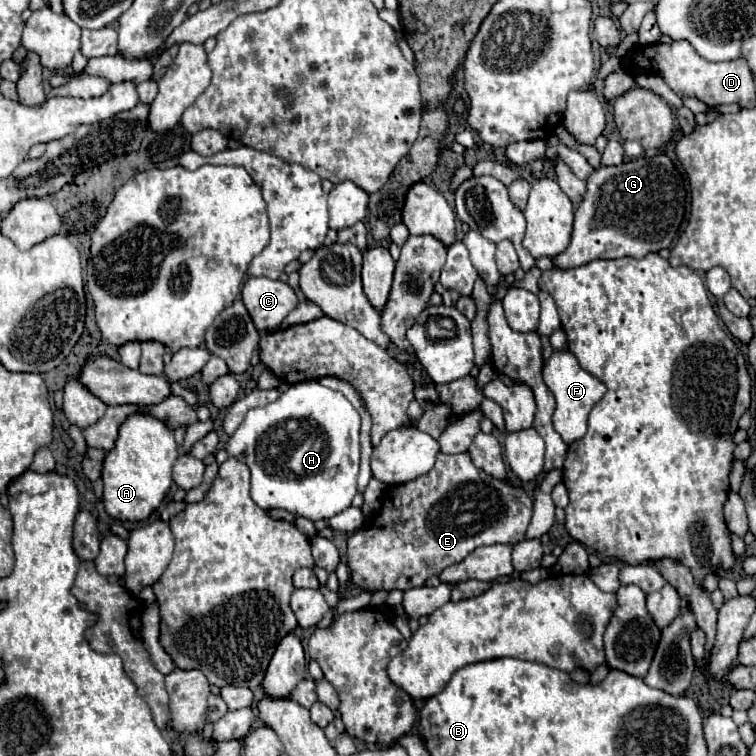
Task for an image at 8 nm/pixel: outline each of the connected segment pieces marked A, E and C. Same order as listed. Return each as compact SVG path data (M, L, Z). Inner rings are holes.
M130 415L120 425L120 435L108 457L104 459L104 507L118 521L146 521L166 499L172 487L172 465L178 459L174 431L164 421L150 415Z
M438 453L436 455L436 463L434 467L426 473L426 475L420 475L418 479L412 479L412 481L406 481L402 485L390 485L386 487L384 495L382 495L382 507L380 507L380 513L372 513L366 521L366 527L358 529L356 533L352 533L348 537L348 549L346 549L346 557L348 557L348 565L350 565L350 577L352 577L352 583L356 583L358 587L362 589L368 589L368 591L380 591L380 589L386 589L386 591L392 591L392 589L400 589L400 591L406 591L406 589L412 589L412 587L420 587L424 585L424 581L432 575L440 575L442 569L446 569L448 565L454 565L454 563L460 563L468 553L472 553L476 547L480 545L494 545L494 543L510 543L510 545L516 545L518 541L524 539L524 533L526 533L526 527L530 523L530 517L532 517L532 499L524 493L524 489L508 483L508 481L500 481L500 479L494 479L490 475L486 475L482 469L476 469L472 465L472 459L468 457L468 453L458 453L458 455L446 455L446 453Z
M248 277L242 287L242 301L258 333L280 327L286 315L298 305L298 297L288 283L268 277Z

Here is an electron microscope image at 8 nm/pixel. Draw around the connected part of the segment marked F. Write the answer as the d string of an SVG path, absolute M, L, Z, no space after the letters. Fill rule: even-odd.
M568 349L552 353L552 357L544 363L544 371L542 373L544 373L544 383L548 385L550 393L556 399L556 409L554 409L554 417L552 417L554 429L558 431L558 435L562 437L564 443L572 443L572 441L582 439L584 433L586 433L588 413L604 397L606 385L598 377L590 375L588 371L584 371L578 365L574 353L568 351Z

